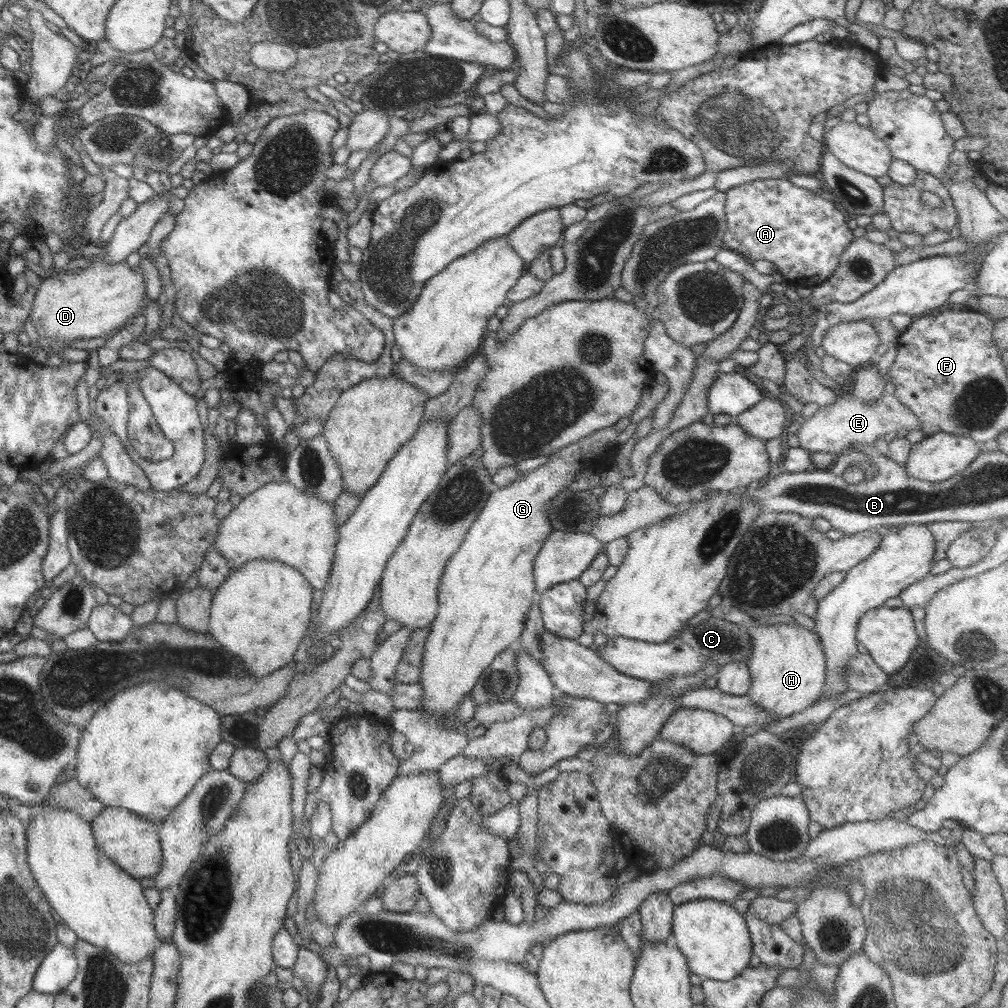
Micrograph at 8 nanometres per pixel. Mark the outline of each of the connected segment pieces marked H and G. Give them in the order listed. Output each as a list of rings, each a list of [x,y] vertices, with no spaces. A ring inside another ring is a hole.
[[[794,623],[748,628],[746,636],[751,642],[751,653],[746,664],[750,680],[745,695],[767,713],[767,722],[797,714],[819,700],[825,678],[825,657],[814,632]]]
[[[612,426],[597,430],[573,444],[548,454],[549,459],[543,465],[526,473],[518,473],[515,480],[507,486],[497,487],[489,494],[475,522],[467,530],[463,542],[445,562],[443,574],[439,579],[436,616],[428,627],[429,633],[421,654],[417,680],[421,685],[421,704],[417,709],[421,709],[423,713],[439,715],[445,723],[451,723],[451,715],[457,709],[457,703],[472,690],[483,669],[489,666],[503,649],[515,646],[529,608],[535,601],[533,560],[541,544],[553,532],[546,514],[549,501],[556,498],[559,492],[568,489],[579,470],[601,473],[614,465],[614,460],[603,452],[603,448],[605,444],[611,444],[617,438],[617,434],[617,430]]]

